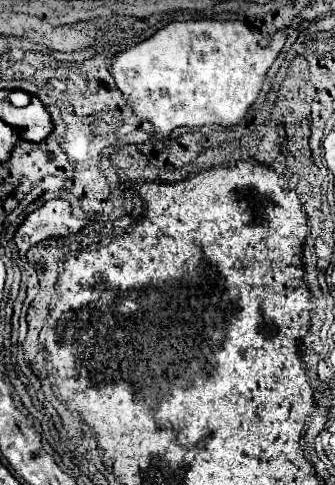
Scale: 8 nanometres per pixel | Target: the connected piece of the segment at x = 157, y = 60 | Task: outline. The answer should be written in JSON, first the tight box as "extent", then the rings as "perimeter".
{"extent":[110,21,284,139],"perimeter":[[[172,21],[150,39],[118,53],[110,71],[136,115],[148,119],[158,139],[164,139],[174,127],[242,123],[282,47],[284,41],[260,47],[242,21]]]}

